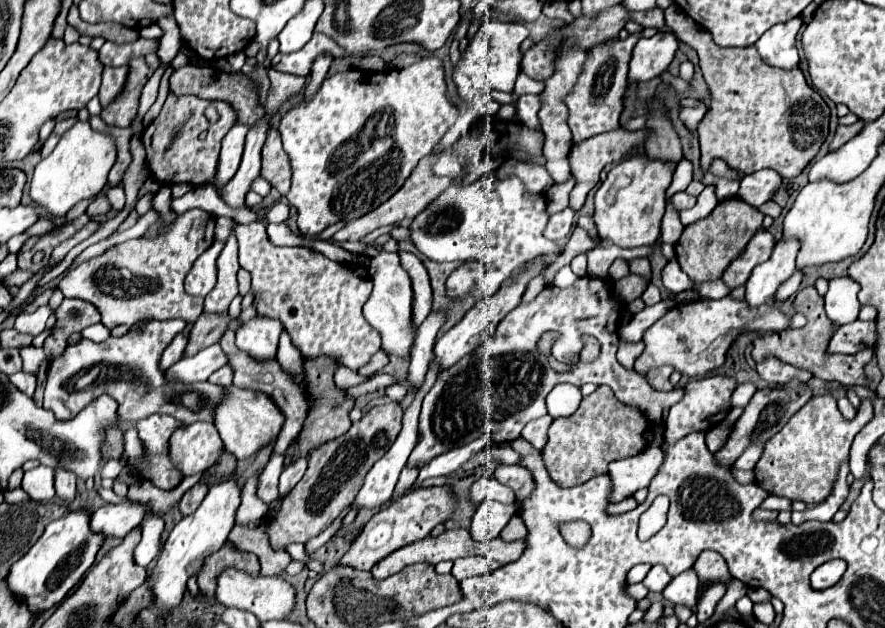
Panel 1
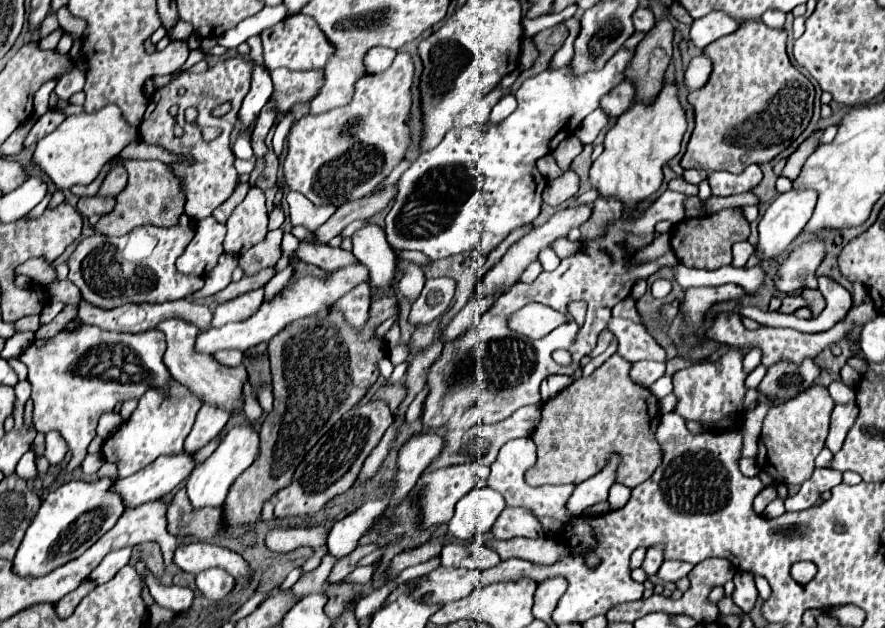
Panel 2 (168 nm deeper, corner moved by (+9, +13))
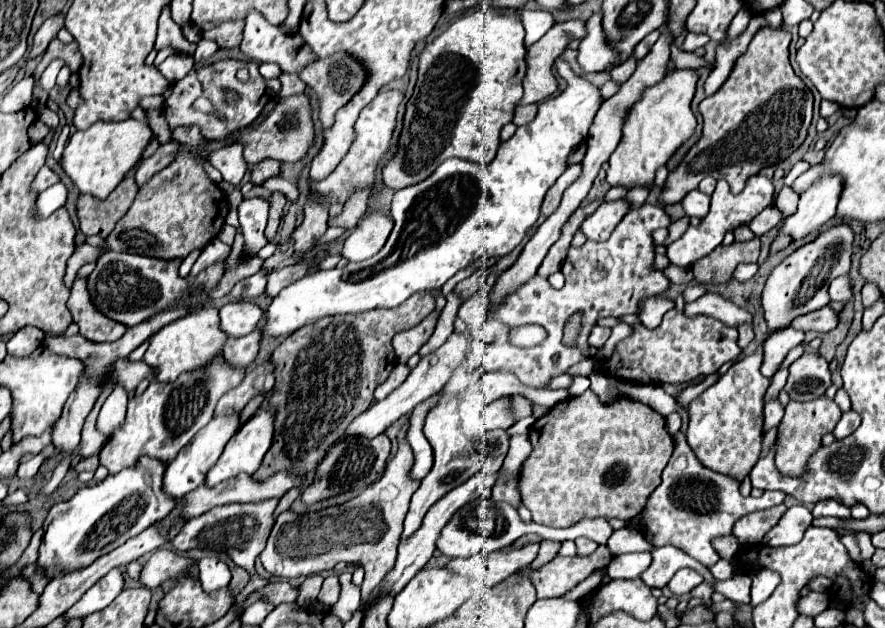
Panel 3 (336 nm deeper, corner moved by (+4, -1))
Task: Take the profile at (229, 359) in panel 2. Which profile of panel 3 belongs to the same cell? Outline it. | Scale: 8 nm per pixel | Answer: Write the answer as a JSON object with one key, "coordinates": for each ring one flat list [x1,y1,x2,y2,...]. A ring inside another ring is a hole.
{"coordinates":[[255,328,251,334,247,336,239,336,239,338,227,338,225,342,225,348,223,348,223,354,227,356,227,360,231,364,237,364,237,366,243,366,247,368,257,352,259,352,259,346,261,346,261,338,263,338,263,330,261,328]]}

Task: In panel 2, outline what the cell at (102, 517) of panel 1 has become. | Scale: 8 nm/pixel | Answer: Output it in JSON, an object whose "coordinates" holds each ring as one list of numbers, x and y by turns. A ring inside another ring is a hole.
{"coordinates":[[180,452,176,456,156,458,156,462,148,464,144,470,128,478,118,478,110,490,118,492,124,502,124,508,130,510,170,494,188,478,192,470,192,456]]}

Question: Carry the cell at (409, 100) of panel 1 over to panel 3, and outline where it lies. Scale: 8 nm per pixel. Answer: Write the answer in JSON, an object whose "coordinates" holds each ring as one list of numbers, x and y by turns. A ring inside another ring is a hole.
{"coordinates":[[399,90,379,92,379,96,375,96,371,100,371,104,365,110,361,110,359,120,355,124,357,138,355,138,349,154,339,164,339,168,331,176,321,180,321,182,309,182,309,188,313,192,325,196,327,204,337,204,337,202,345,204,353,190,365,188,365,186,373,186,377,164,389,150,389,140,391,140,391,134,395,130,395,118,397,118,397,108,399,108,401,100,403,100,403,94]]}

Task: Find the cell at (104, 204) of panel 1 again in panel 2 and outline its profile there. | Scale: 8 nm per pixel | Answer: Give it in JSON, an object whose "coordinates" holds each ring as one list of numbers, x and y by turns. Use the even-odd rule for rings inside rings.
{"coordinates":[[114,166,110,170,110,174,106,176,106,180,102,182,102,186,98,190,98,196,112,196,112,198,118,196,126,186,126,178,128,178,126,170,122,166]]}

